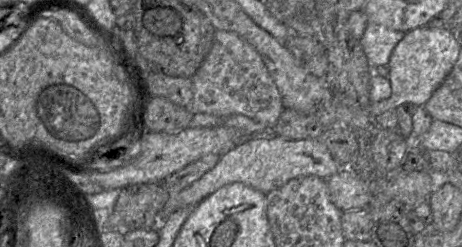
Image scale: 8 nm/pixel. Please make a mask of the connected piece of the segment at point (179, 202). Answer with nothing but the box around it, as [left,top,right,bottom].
[149,135,341,231]

